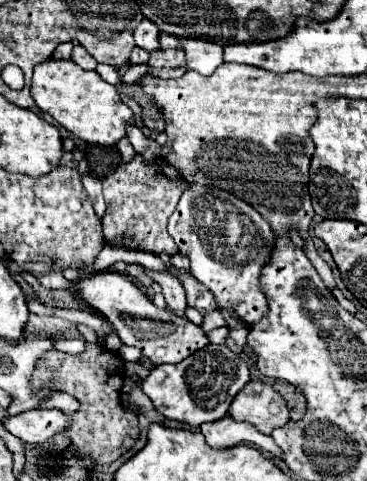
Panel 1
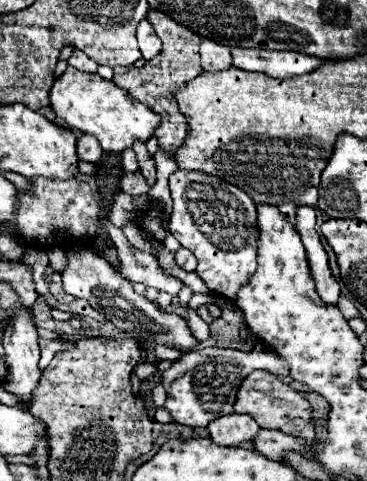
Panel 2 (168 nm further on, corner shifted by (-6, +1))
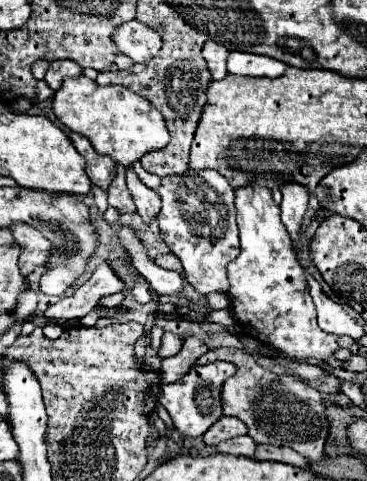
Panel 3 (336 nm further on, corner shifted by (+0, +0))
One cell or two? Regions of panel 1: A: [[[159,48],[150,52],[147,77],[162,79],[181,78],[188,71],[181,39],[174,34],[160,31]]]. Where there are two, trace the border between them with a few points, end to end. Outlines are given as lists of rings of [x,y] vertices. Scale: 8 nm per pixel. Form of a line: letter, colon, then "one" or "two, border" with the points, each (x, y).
A: one

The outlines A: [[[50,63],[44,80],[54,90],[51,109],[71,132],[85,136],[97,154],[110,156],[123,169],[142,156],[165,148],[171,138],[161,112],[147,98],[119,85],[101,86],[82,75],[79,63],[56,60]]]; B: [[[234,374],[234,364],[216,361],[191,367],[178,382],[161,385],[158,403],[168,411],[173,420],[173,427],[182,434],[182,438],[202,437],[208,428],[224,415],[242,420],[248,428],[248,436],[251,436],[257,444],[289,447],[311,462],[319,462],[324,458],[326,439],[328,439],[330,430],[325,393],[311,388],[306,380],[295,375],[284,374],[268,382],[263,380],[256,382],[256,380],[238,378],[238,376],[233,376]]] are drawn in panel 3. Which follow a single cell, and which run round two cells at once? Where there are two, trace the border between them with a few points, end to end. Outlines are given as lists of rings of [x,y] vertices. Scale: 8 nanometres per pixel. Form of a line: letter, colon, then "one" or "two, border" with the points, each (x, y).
A: two, border (81, 75), (66, 77), (56, 92)
B: two, border (232, 376), (229, 376), (221, 384), (220, 402), (223, 414)

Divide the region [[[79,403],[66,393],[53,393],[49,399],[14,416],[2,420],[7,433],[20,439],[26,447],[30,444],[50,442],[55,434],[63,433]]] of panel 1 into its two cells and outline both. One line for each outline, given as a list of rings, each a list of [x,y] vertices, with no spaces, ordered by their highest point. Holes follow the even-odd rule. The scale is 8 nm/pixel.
[[[53,393],[49,399],[44,400],[41,404],[36,406],[36,409],[55,409],[64,412],[64,414],[71,417],[75,410],[78,410],[79,403],[75,401],[75,398],[70,397],[66,393]]]
[[[30,409],[2,420],[7,433],[20,439],[26,447],[30,444],[50,442],[55,434],[63,433],[71,417],[55,409]]]

